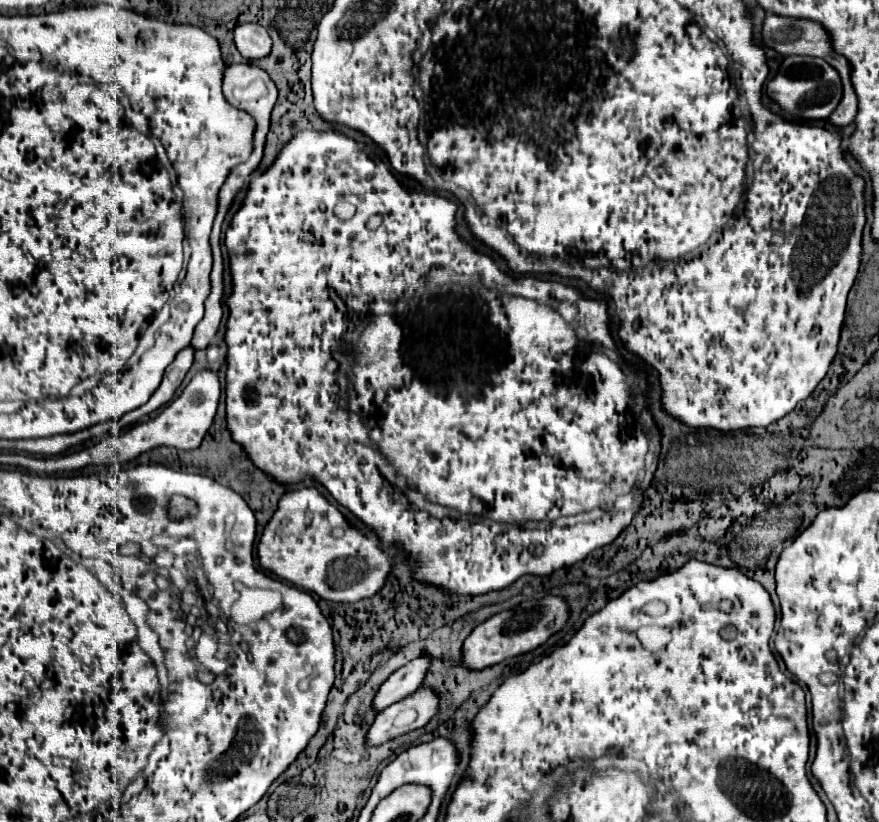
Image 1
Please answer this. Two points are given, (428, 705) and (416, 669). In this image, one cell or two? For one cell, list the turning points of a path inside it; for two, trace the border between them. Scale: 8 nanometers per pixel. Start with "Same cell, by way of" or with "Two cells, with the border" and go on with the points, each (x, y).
Two cells, with the border (375, 715), (383, 712), (388, 706), (404, 700), (406, 696), (412, 695), (418, 688), (423, 686)

